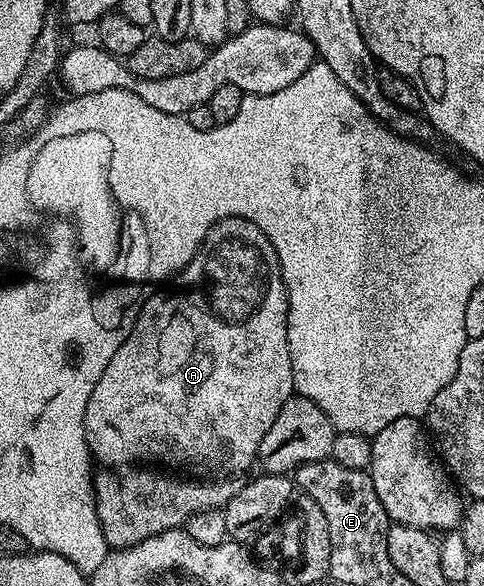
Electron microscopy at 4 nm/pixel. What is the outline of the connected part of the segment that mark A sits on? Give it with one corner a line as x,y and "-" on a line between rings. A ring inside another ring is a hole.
234,216
234,217
233,217
233,218
225,218
225,219
224,219
224,220
223,220
223,221
221,221
221,222
220,222
220,223
218,223
218,224
214,224
214,225
213,225
213,227
212,227
212,228
210,228
210,230
209,230
209,231
208,231
208,232
207,232
207,239
206,239
206,240
204,240
204,241
203,241
203,247
202,247
202,248
200,248
200,249
199,249
199,251
198,251
198,252
196,252
196,253
195,253
195,257
194,257
194,258
193,258
193,259
192,259
192,260
191,260
191,261
189,261
189,263
188,263
188,264
187,264
187,265
185,265
185,267
183,267
183,268
182,268
182,270
180,270
180,272
179,272
179,273
177,273
177,275
176,275
176,276
175,276
175,277
174,277
174,280
173,280
173,283
172,283
172,284
171,284
171,285
170,285
170,287
171,287
171,286
172,286
172,288
171,288
171,289
169,289
169,290
168,290
168,292
163,292
163,291
164,291
164,290
159,290
159,291
156,291
156,292
155,292
155,293
154,293
154,294
152,294
152,295
150,295
150,296
148,296
148,298
147,298
147,301
145,301
145,303
143,303
143,308
142,308
142,310
141,310
141,311
139,311
139,317
138,317
138,318
137,318
137,322
136,322
136,323
135,323
135,325
134,325
134,326
133,326
133,330
132,330
132,331
131,331
131,333
130,333
130,334
129,334
129,338
125,338
125,342
121,342
121,346
117,346
117,354
113,354
113,358
109,358
109,366
105,366
105,374
101,374
101,382
97,382
97,386
93,386
93,394
92,394
92,395
91,395
91,397
90,397
90,398
89,398
89,406
85,406
85,418
84,418
84,419
83,419
83,425
84,425
84,426
85,426
85,434
86,434
86,435
87,435
87,449
89,449
89,450
90,450
90,452
91,452
91,454
92,454
92,457
94,457
94,459
95,459
95,460
96,460
96,461
98,461
98,463
99,463
99,460
100,460
100,462
101,462
101,463
103,463
103,464
100,464
100,465
103,465
103,466
106,466
106,467
107,467
107,468
108,468
108,469
111,469
111,470
123,470
123,469
126,469
126,468
127,468
127,467
128,467
128,466
163,466
163,465
159,465
159,464
184,464
184,466
185,466
185,467
187,467
187,468
188,468
188,470
189,470
189,471
191,471
191,472
188,472
188,473
191,473
191,474
194,474
194,475
195,475
195,476
196,476
196,477
199,477
199,478
203,478
203,477
206,477
206,476
207,476
207,475
208,475
208,474
218,474
218,475
219,475
219,476
220,476
220,477
223,477
223,478
227,478
227,477
230,477
230,476
231,476
231,475
232,475
232,474
239,474
239,473
235,473
235,472
243,472
243,471
245,471
245,470
246,470
246,468
247,468
247,467
249,467
249,466
250,466
250,464
251,464
251,463
252,463
252,464
253,464
253,465
254,465
254,464
255,464
255,463
256,463
256,460
257,460
257,457
258,457
258,455
259,455
259,447
260,447
260,446
261,446
261,438
262,438
262,437
263,437
263,432
264,432
264,431
265,431
265,430
269,430
269,426
273,426
273,421
275,421
275,419
276,419
276,418
277,418
277,414
278,414
278,413
279,413
279,408
280,408
280,406
282,406
282,405
283,405
283,404
284,404
284,403
285,403
285,402
286,402
286,400
287,400
287,398
288,398
288,395
289,395
289,394
291,394
291,393
294,393
294,392
295,392
295,383
294,383
294,382
293,382
293,362
292,362
292,361
291,361
291,360
288,360
288,358
287,358
287,291
286,291
286,290
285,290
285,282
284,282
284,281
283,281
283,279
282,279
282,278
281,278
281,268
280,268
280,266
279,266
279,256
278,256
278,255
277,255
277,254
276,254
276,252
275,252
275,251
274,251
274,250
273,250
273,246
272,246
272,245
271,245
271,243
270,243
270,242
269,242
269,238
265,238
265,234
264,234
264,233
263,233
263,231
261,231
261,229
259,229
259,228
258,228
258,226
257,226
257,225
256,225
256,224
255,224
255,223
253,223
253,222
252,222
252,220
246,220
246,219
245,219
245,218
241,218
241,217
240,217
240,216

